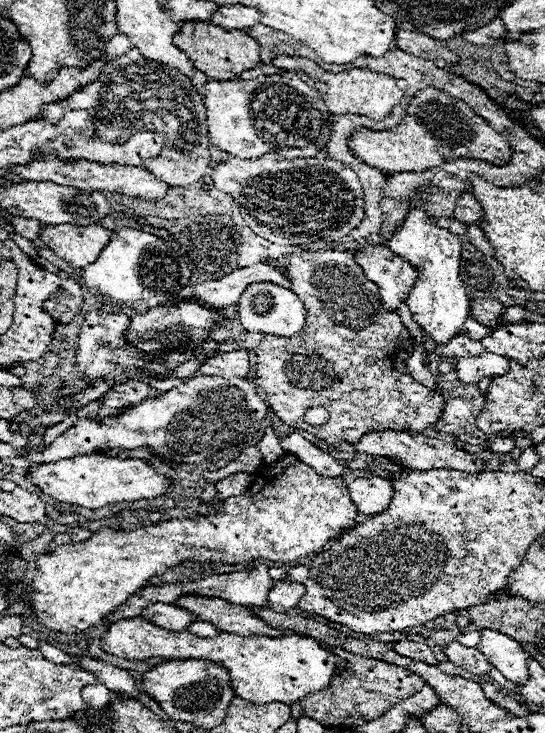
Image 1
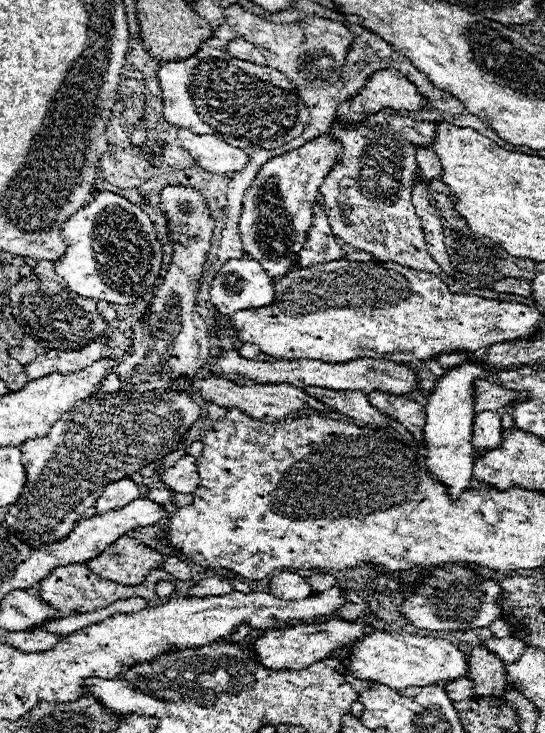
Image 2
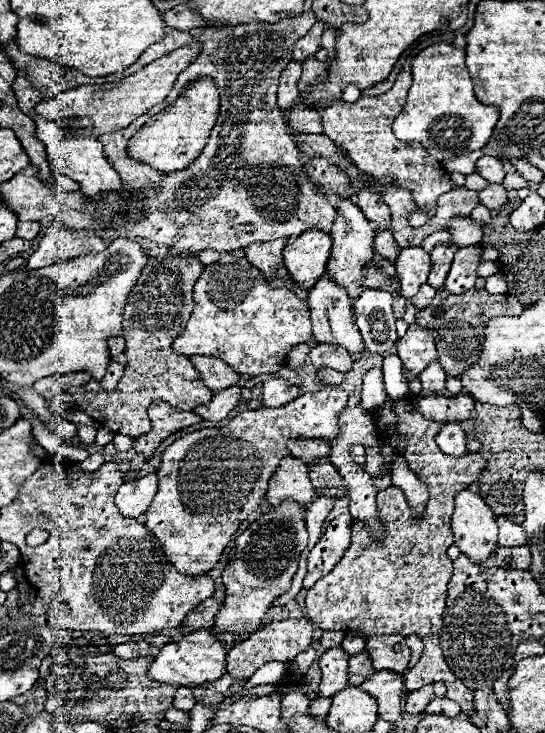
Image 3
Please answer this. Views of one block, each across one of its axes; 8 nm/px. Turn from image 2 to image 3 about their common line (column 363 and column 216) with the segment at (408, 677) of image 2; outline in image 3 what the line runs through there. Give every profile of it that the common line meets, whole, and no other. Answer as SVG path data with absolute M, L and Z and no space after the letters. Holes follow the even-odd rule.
M196 630L192 634L186 634L178 642L166 644L154 658L152 666L148 668L148 676L164 684L200 686L204 682L218 680L224 674L224 670L226 670L226 650L222 640L214 638L208 630Z

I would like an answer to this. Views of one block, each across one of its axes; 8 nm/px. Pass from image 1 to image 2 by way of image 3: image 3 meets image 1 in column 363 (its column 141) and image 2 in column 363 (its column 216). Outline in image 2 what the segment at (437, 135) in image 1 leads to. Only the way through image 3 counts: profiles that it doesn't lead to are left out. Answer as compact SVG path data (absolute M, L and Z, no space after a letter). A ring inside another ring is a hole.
M378 70L370 76L368 84L352 102L340 104L340 120L358 122L366 114L374 114L380 108L396 108L396 110L416 110L424 106L426 100L416 92L416 86L400 76L396 70Z

